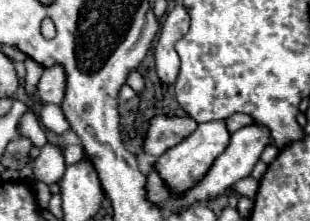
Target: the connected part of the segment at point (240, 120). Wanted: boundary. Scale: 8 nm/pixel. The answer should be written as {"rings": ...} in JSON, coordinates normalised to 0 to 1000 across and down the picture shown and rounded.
{"rings":[[[761,511],[761,520],[748,520],[748,529],[729,548],[729,575],[735,575],[735,593],[742,593],[742,602],[755,602],[755,593],[768,593],[774,575],[787,575],[787,566],[806,566],[806,557],[819,557],[819,538],[813,538],[806,520]]]}

